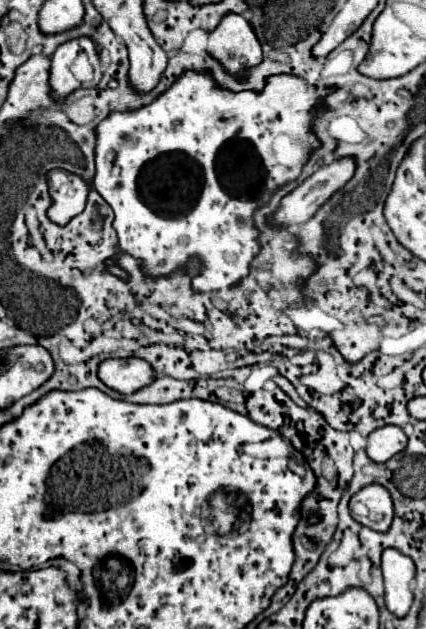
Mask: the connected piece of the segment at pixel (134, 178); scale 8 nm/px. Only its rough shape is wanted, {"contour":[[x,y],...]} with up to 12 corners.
{"contour":[[184,72],[96,128],[118,250],[194,292],[240,284],[254,212],[320,148],[322,88]]}

